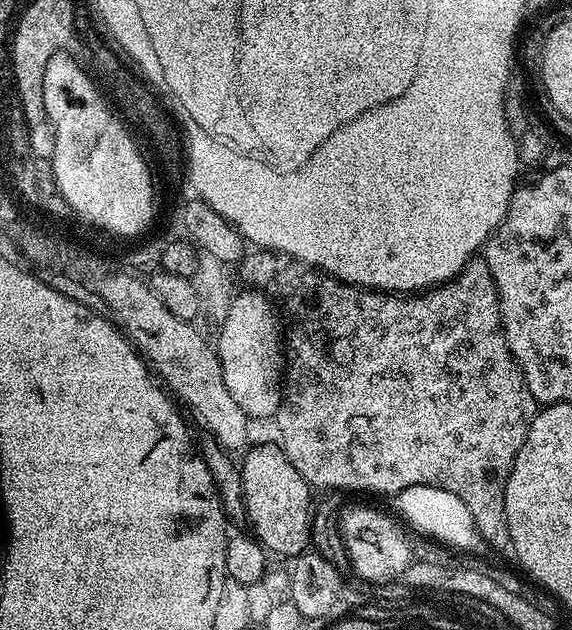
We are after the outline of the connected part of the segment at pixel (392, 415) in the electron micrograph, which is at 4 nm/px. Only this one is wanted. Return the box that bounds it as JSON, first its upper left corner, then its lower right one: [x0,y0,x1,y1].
[274,256,538,551]

